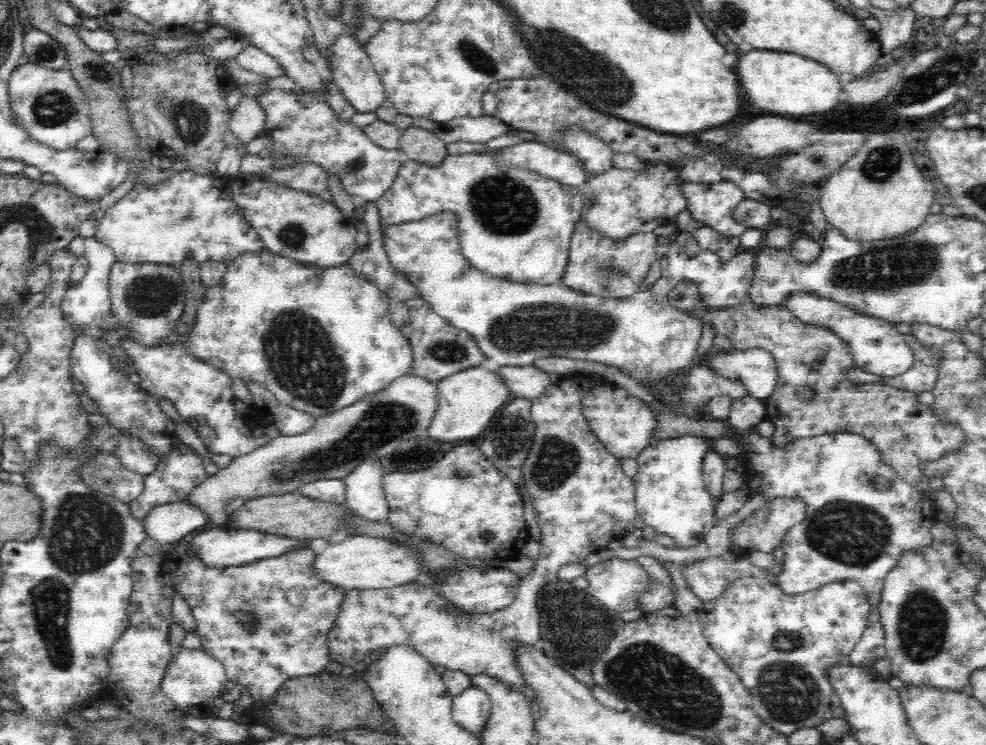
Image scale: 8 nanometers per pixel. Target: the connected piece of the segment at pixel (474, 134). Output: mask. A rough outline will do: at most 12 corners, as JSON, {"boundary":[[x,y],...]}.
{"boundary":[[480,115],[452,118],[429,131],[446,146],[486,144],[508,126]]}

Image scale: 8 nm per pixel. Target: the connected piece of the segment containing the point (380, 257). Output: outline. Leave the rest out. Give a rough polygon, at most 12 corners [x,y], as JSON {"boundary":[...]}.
{"boundary":[[374,202],[364,218],[368,244],[348,265],[390,300],[403,303],[418,289],[387,259]]}

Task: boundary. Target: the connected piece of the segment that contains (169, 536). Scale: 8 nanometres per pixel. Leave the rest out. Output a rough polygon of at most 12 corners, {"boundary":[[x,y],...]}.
{"boundary":[[187,499],[156,506],[141,521],[159,548],[207,522]]}

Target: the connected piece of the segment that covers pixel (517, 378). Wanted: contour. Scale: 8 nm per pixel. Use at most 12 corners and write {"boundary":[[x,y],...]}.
{"boundary":[[499,366],[511,396],[532,400],[550,386],[532,366]]}

